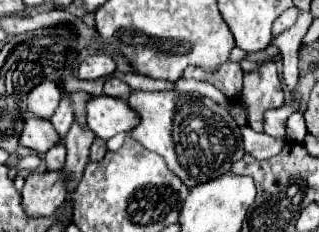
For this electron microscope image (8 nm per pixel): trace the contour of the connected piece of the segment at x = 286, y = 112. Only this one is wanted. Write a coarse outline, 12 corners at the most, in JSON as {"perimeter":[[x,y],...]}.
{"perimeter":[[299,98],[267,112],[265,134],[283,140],[285,122],[299,110]]}

